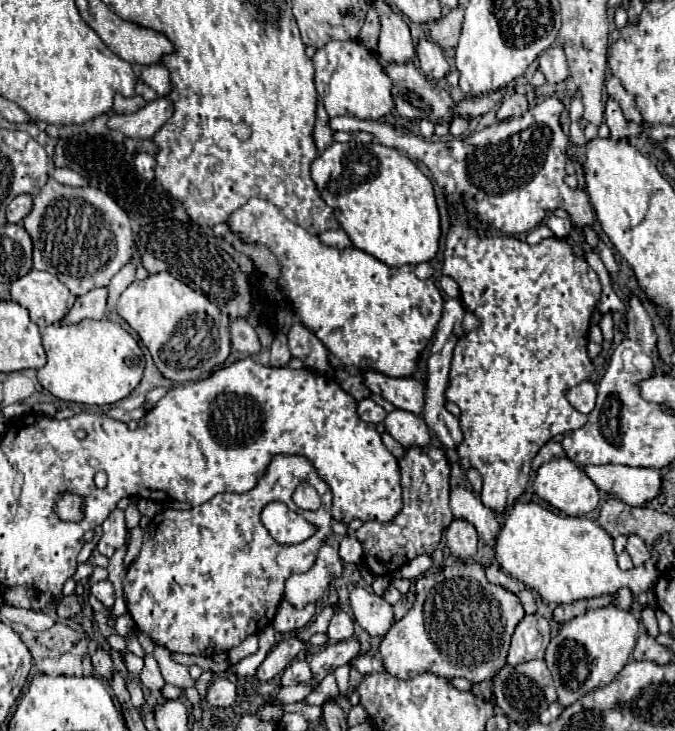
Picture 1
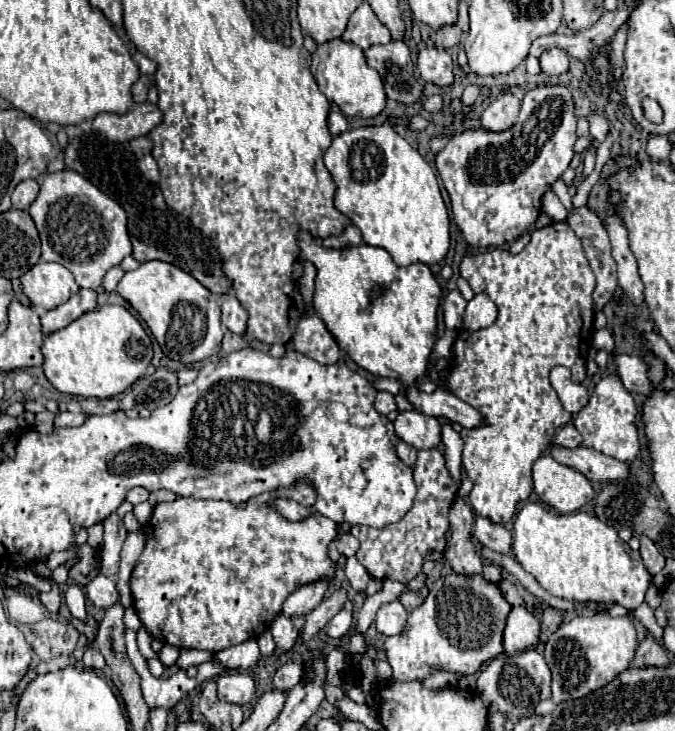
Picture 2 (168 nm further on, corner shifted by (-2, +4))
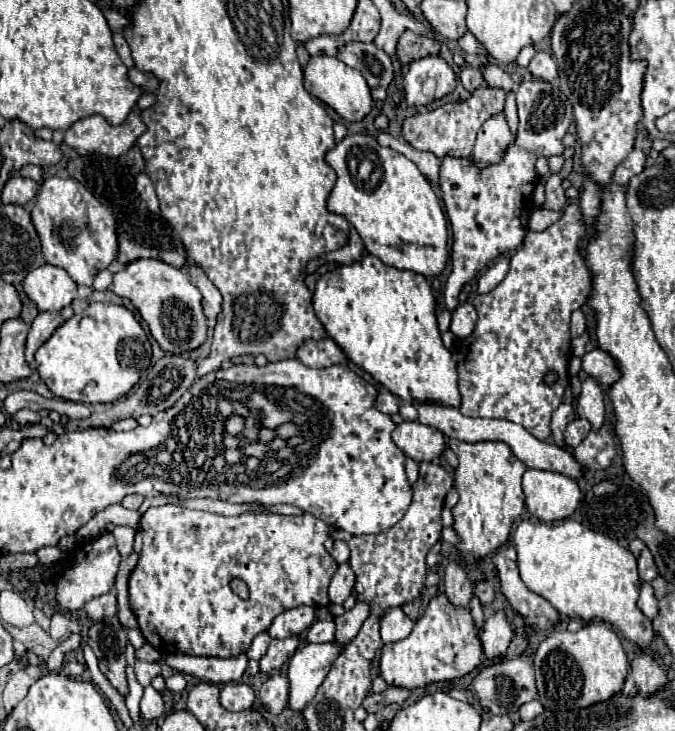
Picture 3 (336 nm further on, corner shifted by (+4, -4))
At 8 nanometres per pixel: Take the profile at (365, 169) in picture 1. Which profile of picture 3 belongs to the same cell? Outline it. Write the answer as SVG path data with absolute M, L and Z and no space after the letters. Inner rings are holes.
M367 133L352 134L340 140L332 150L326 154L326 164L330 164L338 176L336 186L330 192L328 198L328 210L334 214L344 216L360 234L364 240L366 250L372 256L378 256L386 266L398 268L398 270L412 270L422 276L436 276L444 270L448 260L448 228L446 228L446 216L442 212L440 200L434 194L430 182L426 176L416 168L414 162L410 162L400 152L380 146L374 136ZM364 162L372 166L372 170L358 170Z

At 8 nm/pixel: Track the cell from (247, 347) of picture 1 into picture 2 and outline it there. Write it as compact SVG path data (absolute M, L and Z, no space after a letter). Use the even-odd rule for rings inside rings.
M232 292L222 294L220 300L222 300L222 322L226 324L226 328L230 332L242 336L246 332L248 314L244 312L244 308L240 306L240 302L236 300L236 296Z

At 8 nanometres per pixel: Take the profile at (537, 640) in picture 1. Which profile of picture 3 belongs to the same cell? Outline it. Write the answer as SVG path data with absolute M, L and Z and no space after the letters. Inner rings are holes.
M496 612L494 616L490 616L484 622L482 636L480 636L486 658L490 658L490 660L502 658L506 654L512 638L514 638L514 630L512 630L506 614L504 612Z

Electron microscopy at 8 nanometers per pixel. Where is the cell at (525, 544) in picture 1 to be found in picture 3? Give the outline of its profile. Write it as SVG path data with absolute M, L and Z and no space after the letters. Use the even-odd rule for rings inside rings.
M522 520L514 534L518 568L522 582L546 598L560 614L570 618L600 618L620 630L630 642L648 646L654 638L652 622L636 608L640 578L636 558L628 548L618 546L612 538L586 528L576 520L556 524Z

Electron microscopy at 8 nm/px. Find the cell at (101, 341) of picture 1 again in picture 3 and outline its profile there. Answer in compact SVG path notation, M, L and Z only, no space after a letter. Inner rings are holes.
M94 302L62 324L36 352L38 374L50 392L70 402L114 402L122 398L148 368L152 348L130 310Z

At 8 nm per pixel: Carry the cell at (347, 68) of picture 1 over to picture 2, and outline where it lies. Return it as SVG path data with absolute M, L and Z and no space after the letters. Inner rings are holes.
M330 40L328 44L320 44L318 50L312 54L312 74L316 78L316 84L320 92L338 104L342 114L346 116L362 116L362 118L374 118L378 116L386 106L386 94L384 84L376 70L372 70L366 64L364 52L342 40Z

